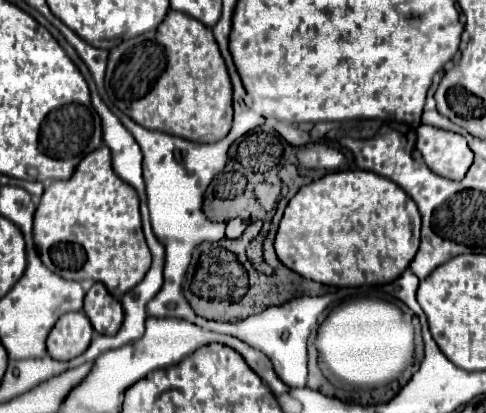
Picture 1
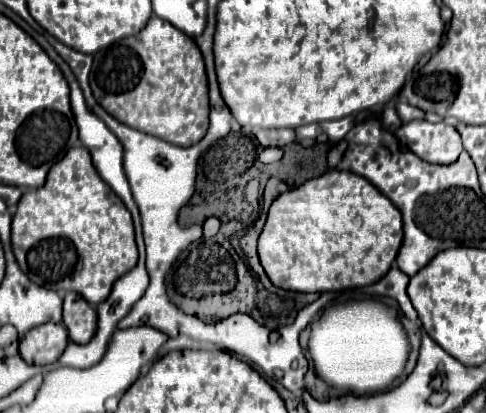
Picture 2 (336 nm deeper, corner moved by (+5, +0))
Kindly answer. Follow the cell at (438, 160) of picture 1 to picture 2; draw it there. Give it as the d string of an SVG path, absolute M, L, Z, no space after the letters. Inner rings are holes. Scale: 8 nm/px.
M415 120L403 124L397 130L397 138L407 144L411 152L431 164L455 162L463 152L459 132L445 122L431 124L427 120Z

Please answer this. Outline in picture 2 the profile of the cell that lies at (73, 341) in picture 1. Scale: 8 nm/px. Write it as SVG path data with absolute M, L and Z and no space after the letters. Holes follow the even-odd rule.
M47 322L39 328L33 328L19 340L19 356L27 364L35 366L47 366L61 358L63 350L69 344L67 328L59 322Z

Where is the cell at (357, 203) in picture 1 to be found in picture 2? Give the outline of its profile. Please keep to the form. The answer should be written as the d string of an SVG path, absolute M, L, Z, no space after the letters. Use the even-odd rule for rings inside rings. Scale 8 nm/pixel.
M325 172L273 200L259 236L259 260L279 288L339 292L379 282L389 272L401 242L401 212L383 192L363 176Z

